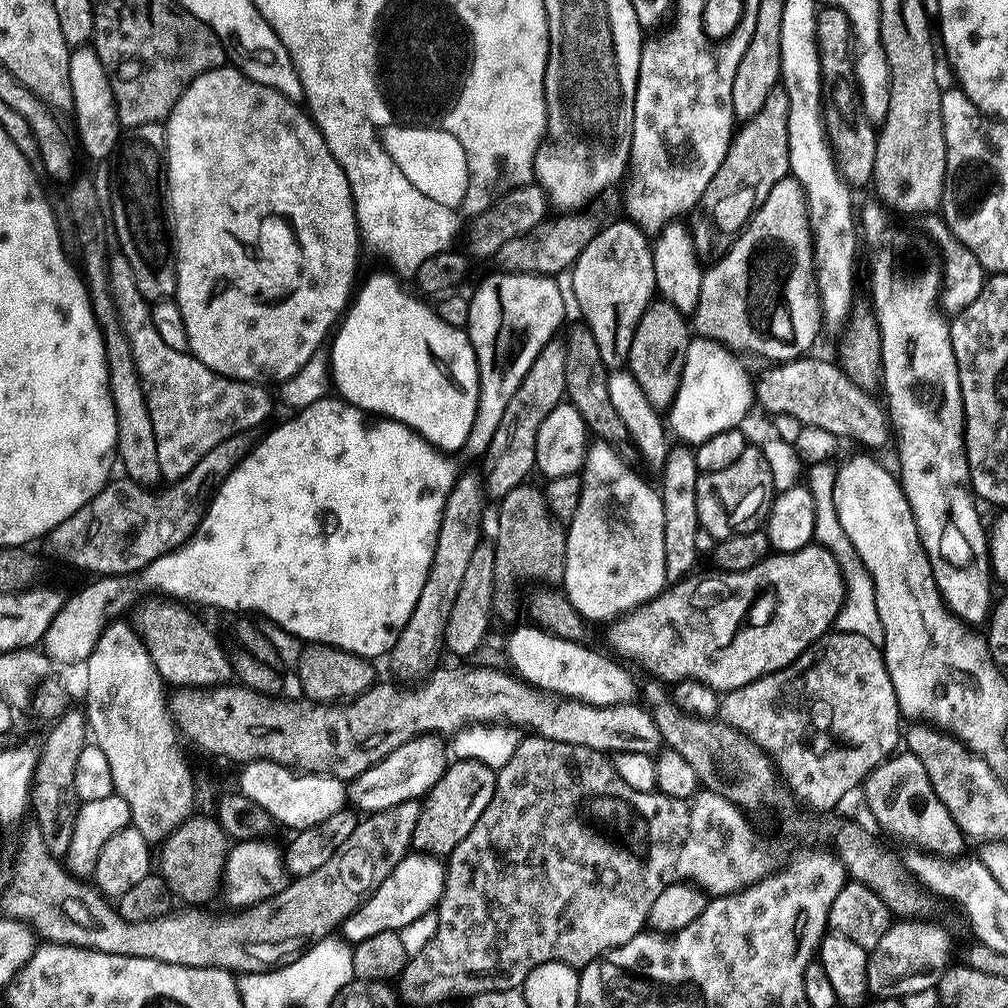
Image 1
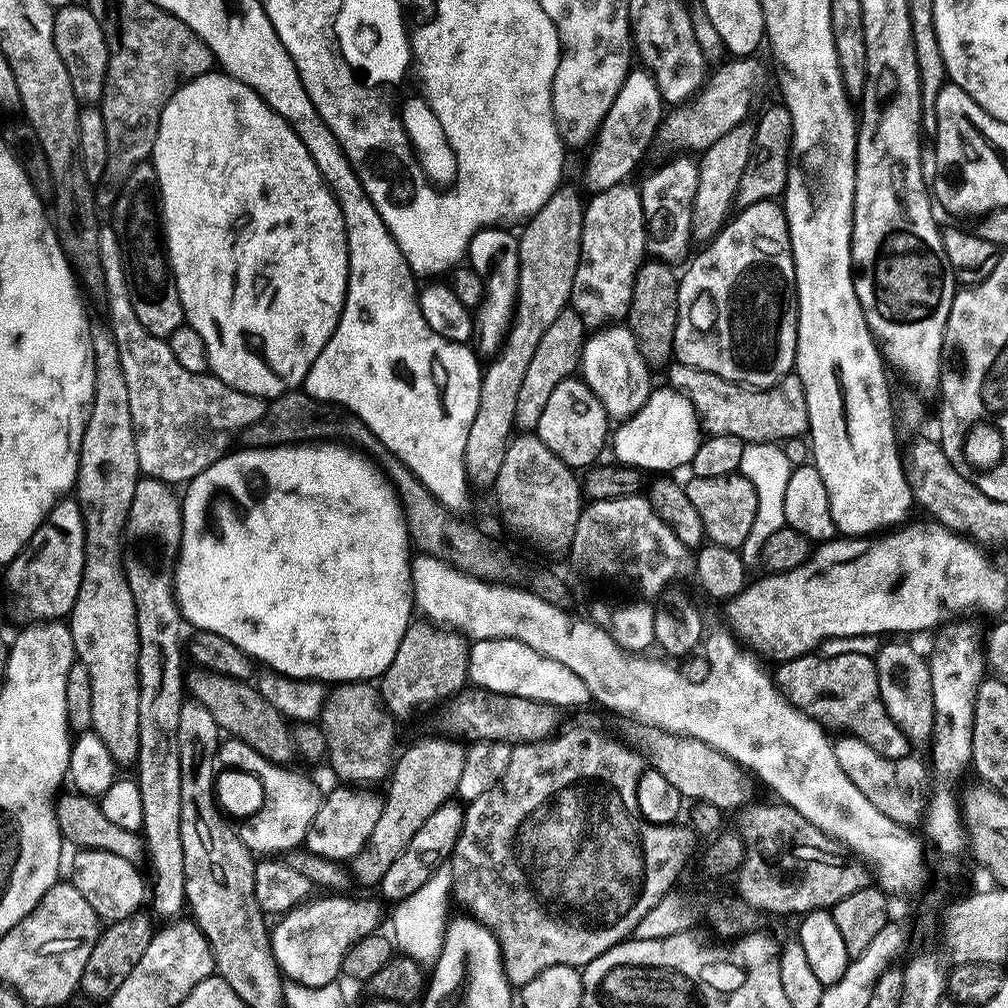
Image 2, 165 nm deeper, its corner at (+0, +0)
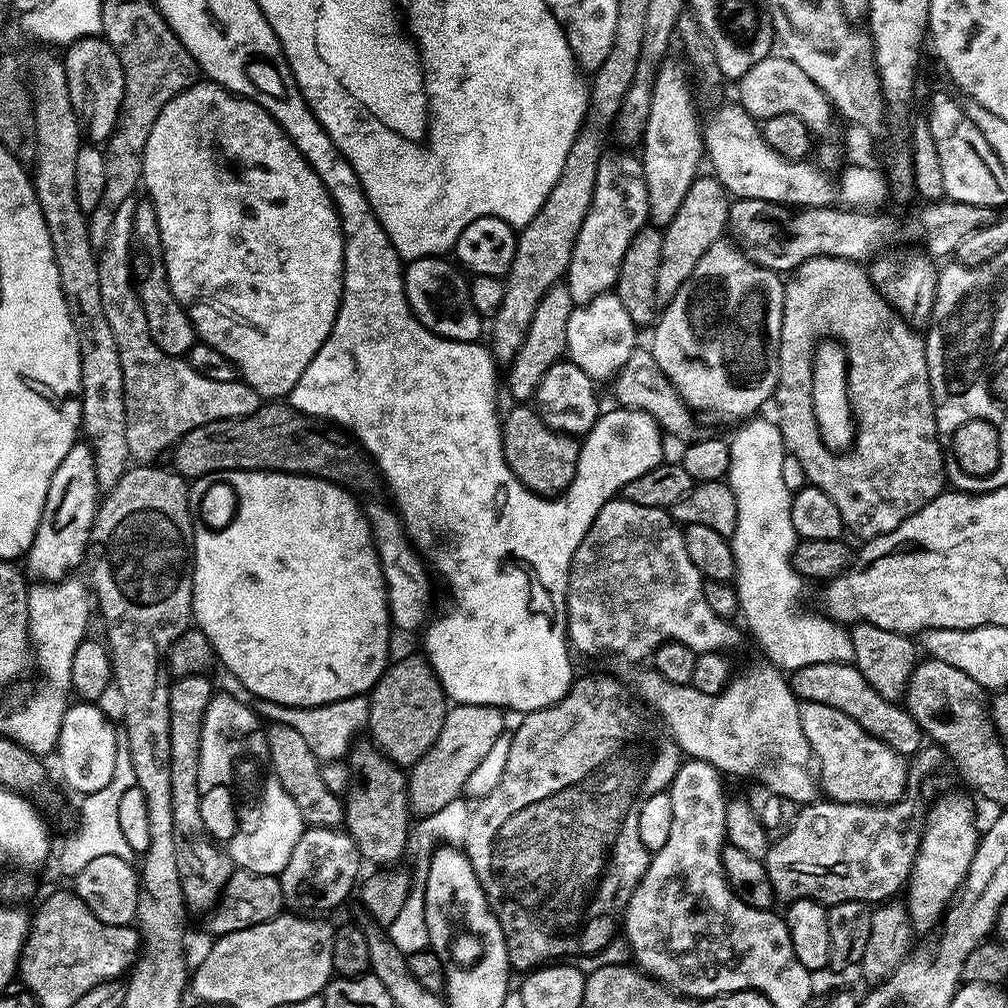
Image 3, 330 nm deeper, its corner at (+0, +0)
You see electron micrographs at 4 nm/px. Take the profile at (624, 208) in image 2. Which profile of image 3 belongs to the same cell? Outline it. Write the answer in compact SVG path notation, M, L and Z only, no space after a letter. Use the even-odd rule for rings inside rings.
M605 151L598 162L598 178L594 182L594 198L590 202L590 210L582 222L582 230L578 230L578 238L574 242L574 254L570 258L566 287L573 305L588 304L594 298L609 295L616 287L618 270L622 266L622 257L626 254L626 246L630 246L630 238L645 227L648 220L648 191L644 177L644 165L639 159L627 156L624 152Z

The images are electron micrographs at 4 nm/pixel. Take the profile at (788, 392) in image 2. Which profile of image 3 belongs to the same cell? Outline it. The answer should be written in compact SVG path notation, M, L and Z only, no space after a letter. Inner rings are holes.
M637 347L636 351L630 354L628 361L616 373L612 386L617 405L637 408L650 414L669 437L670 435L677 436L678 439L684 440L683 442L688 442L697 435L695 420L697 417L693 409L684 403L675 386L662 374L658 362L654 362L652 353L647 347Z

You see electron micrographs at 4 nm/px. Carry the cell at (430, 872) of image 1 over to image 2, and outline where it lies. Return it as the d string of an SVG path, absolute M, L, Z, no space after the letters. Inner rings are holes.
M334 896L330 900L320 900L317 904L311 904L287 913L281 919L284 921L277 928L271 929L270 939L276 965L280 967L281 973L289 981L290 979L297 980L295 982L297 985L307 988L321 988L333 983L337 979L336 975L338 977L341 975L344 956L353 944L357 944L363 936L373 935L379 929L376 927L380 924L380 908L372 900L347 900L344 896Z

